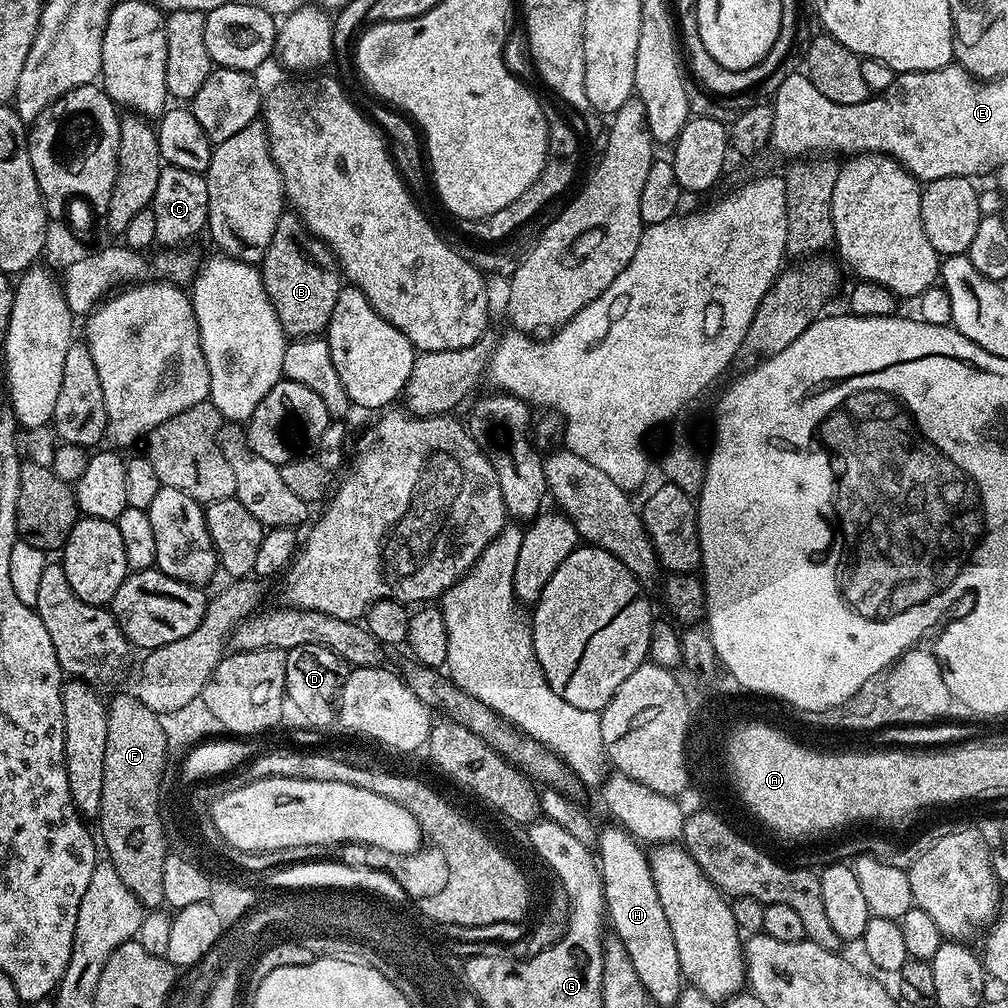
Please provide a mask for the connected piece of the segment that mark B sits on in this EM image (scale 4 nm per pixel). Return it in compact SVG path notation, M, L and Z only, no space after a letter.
M284 230L274 234L258 271L285 337L316 338L327 329L342 287L341 277L335 271L327 272L322 265L315 264Z

